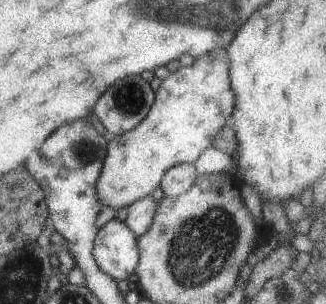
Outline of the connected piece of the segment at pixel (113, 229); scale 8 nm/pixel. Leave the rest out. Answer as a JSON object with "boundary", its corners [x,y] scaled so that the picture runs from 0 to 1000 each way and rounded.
{"boundary":[[[347,717],[298,763],[285,845],[304,885],[344,921],[393,921],[429,855],[423,776],[380,730]]]}

